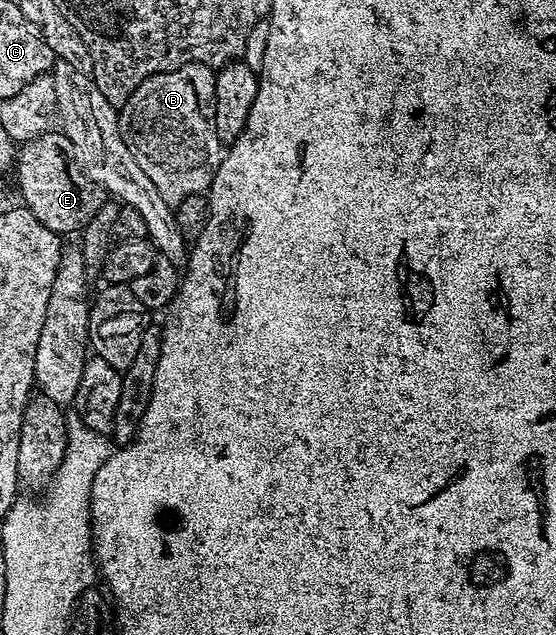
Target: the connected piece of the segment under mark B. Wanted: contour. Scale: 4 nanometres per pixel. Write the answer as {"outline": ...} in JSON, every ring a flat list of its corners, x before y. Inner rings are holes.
{"outline":[[192,61,143,79,120,106,119,124,131,155,135,155,135,163,143,167,147,179,155,183,159,195,163,195,169,205,175,207,183,203,187,195,208,194,223,156,223,146,215,131,215,73,209,66]]}

